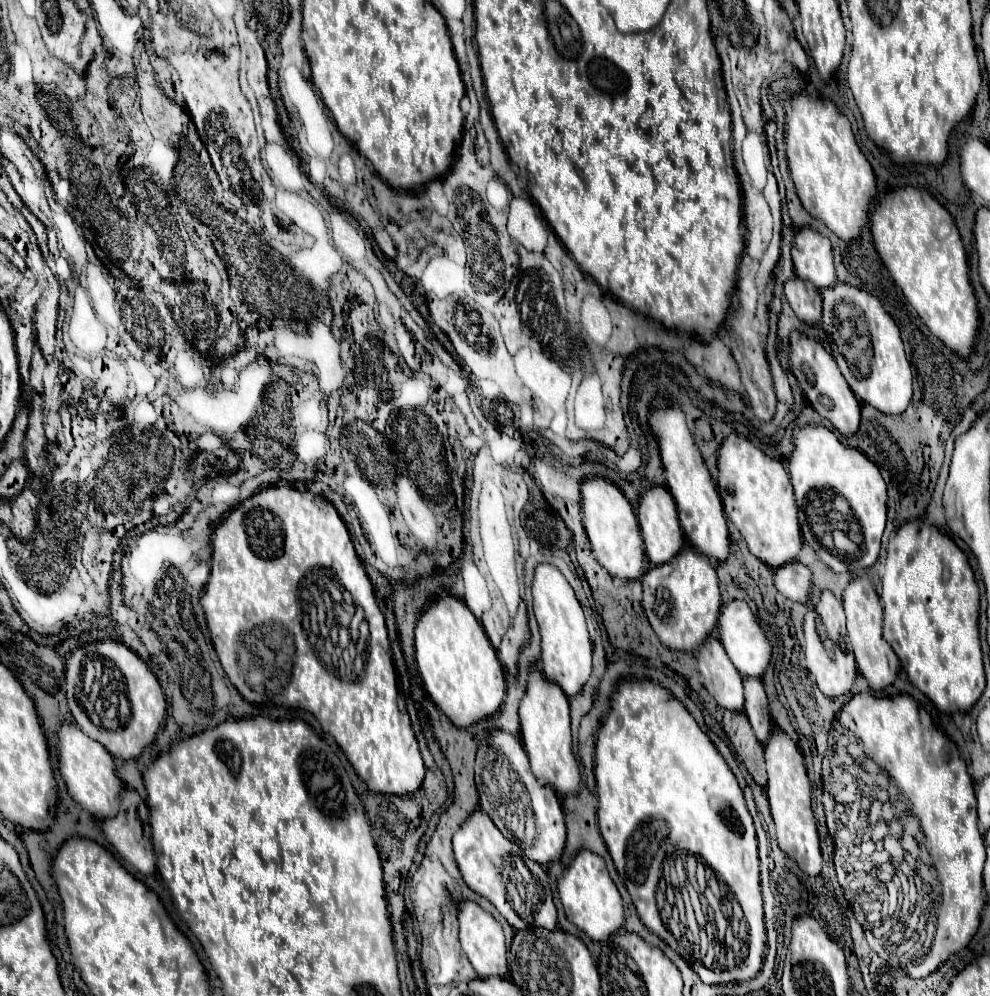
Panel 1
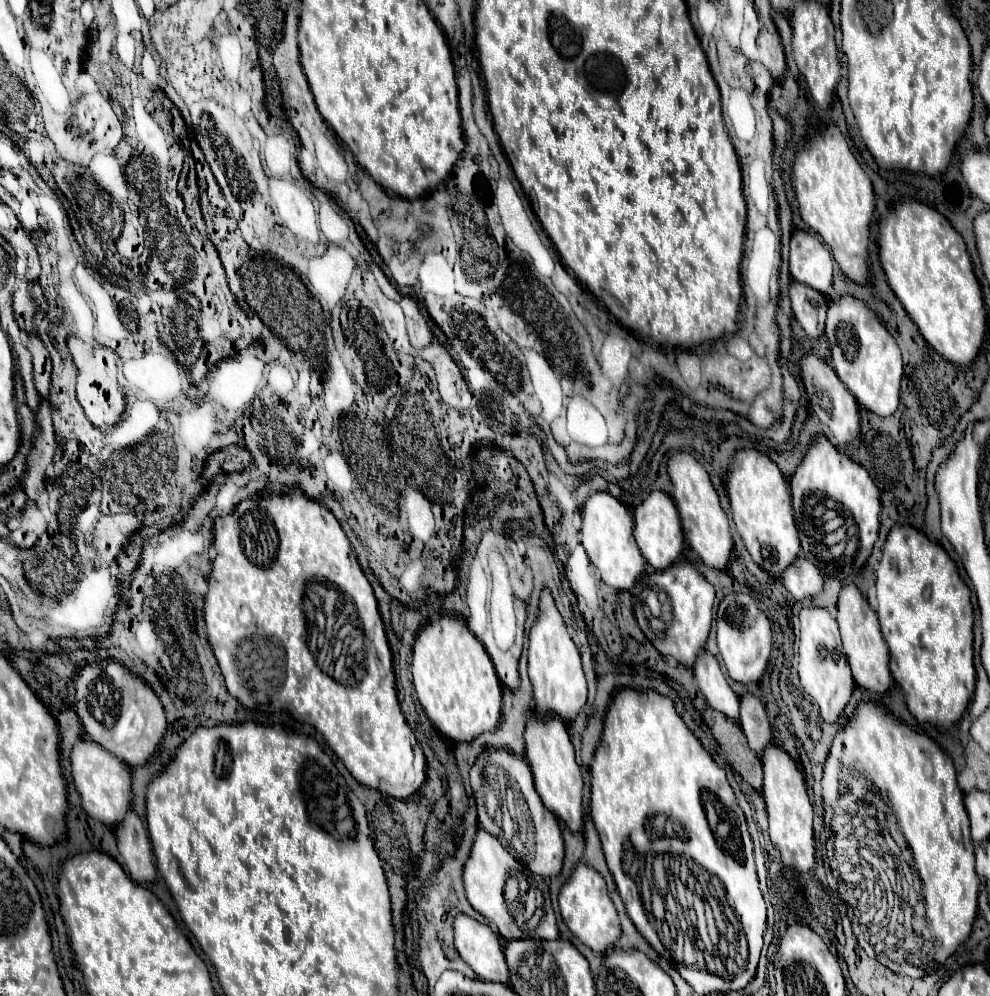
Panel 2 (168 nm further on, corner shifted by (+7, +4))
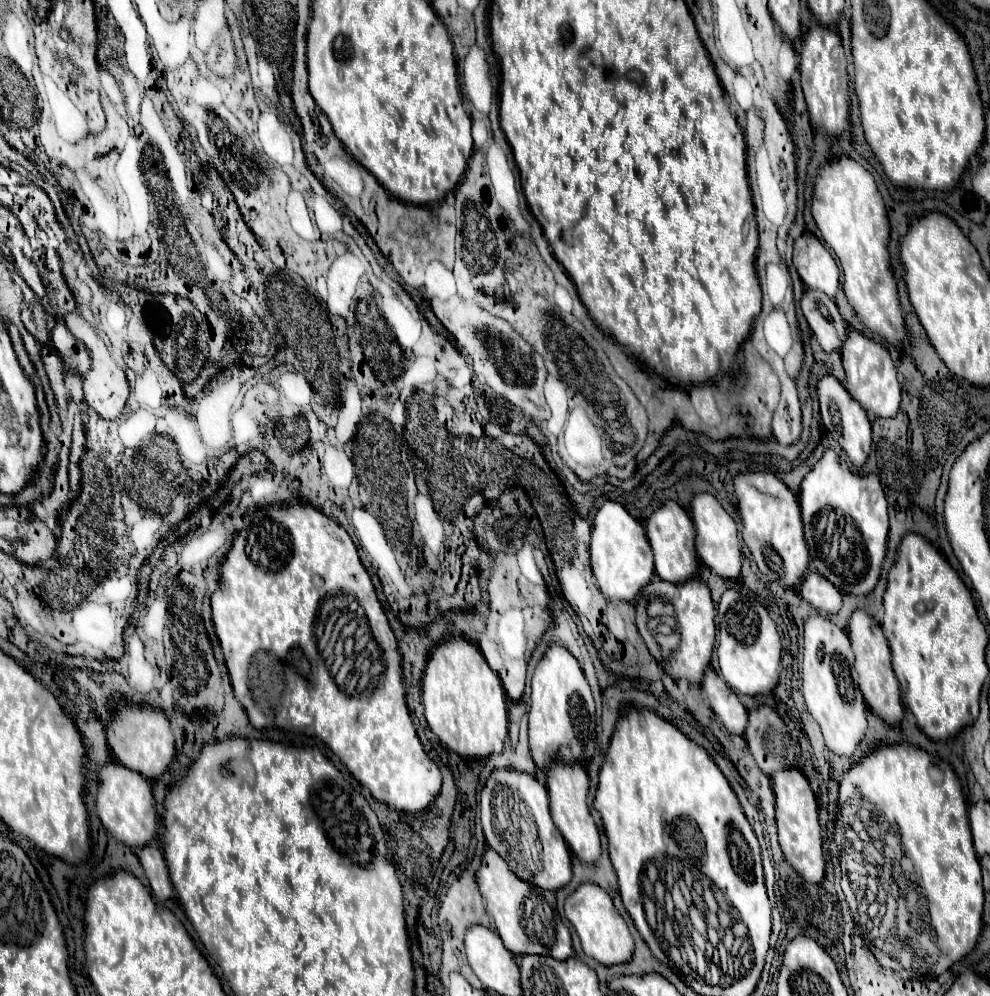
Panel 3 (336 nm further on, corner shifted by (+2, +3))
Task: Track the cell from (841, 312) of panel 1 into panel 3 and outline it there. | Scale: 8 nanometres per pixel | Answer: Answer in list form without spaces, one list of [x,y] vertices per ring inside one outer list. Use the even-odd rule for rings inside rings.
[[[850,327],[850,333],[846,335],[840,353],[842,353],[844,371],[846,371],[846,389],[850,391],[850,395],[856,401],[860,401],[860,405],[868,413],[876,417],[894,417],[900,409],[902,385],[898,381],[898,373],[890,353],[880,343],[876,343],[874,339],[868,339],[854,327]]]

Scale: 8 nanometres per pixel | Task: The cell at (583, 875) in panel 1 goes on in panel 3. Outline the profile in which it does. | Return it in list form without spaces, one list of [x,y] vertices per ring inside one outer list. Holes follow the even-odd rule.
[[[582,883],[574,895],[570,895],[566,899],[564,905],[564,913],[568,917],[568,921],[574,925],[580,941],[582,941],[582,949],[588,957],[594,957],[598,963],[602,965],[618,965],[618,963],[626,963],[634,951],[634,939],[628,931],[626,921],[622,919],[622,915],[616,911],[612,897],[598,885],[594,883]]]

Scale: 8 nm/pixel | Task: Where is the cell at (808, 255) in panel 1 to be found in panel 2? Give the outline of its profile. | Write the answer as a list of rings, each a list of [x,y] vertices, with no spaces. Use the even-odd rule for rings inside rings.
[[[795,230],[791,236],[789,270],[797,282],[803,282],[821,294],[831,290],[833,258],[825,244],[803,230]]]

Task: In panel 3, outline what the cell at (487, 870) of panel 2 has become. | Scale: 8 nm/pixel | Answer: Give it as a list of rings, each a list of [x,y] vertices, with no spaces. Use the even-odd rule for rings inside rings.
[[[490,847],[484,853],[480,871],[476,871],[476,885],[480,887],[480,895],[486,903],[486,911],[494,921],[498,935],[502,937],[506,949],[514,955],[540,953],[552,955],[556,959],[568,959],[572,955],[572,941],[568,927],[556,915],[556,897],[552,891],[540,891],[530,883],[524,883],[518,875],[514,875],[508,863],[496,855]]]

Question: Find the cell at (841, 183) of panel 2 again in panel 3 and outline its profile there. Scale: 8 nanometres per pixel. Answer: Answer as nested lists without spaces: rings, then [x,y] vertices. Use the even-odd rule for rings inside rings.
[[[848,155],[824,163],[814,181],[812,217],[826,245],[830,245],[840,259],[844,271],[844,293],[856,309],[858,319],[870,331],[886,337],[892,345],[904,343],[906,325],[888,259],[890,227],[874,177]]]

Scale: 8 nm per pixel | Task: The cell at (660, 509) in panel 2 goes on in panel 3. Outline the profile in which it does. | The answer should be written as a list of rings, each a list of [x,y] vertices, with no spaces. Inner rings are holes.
[[[662,503],[646,521],[646,537],[654,553],[656,573],[664,581],[682,583],[684,579],[694,577],[696,573],[696,549],[694,549],[694,525],[690,515],[676,503]]]

